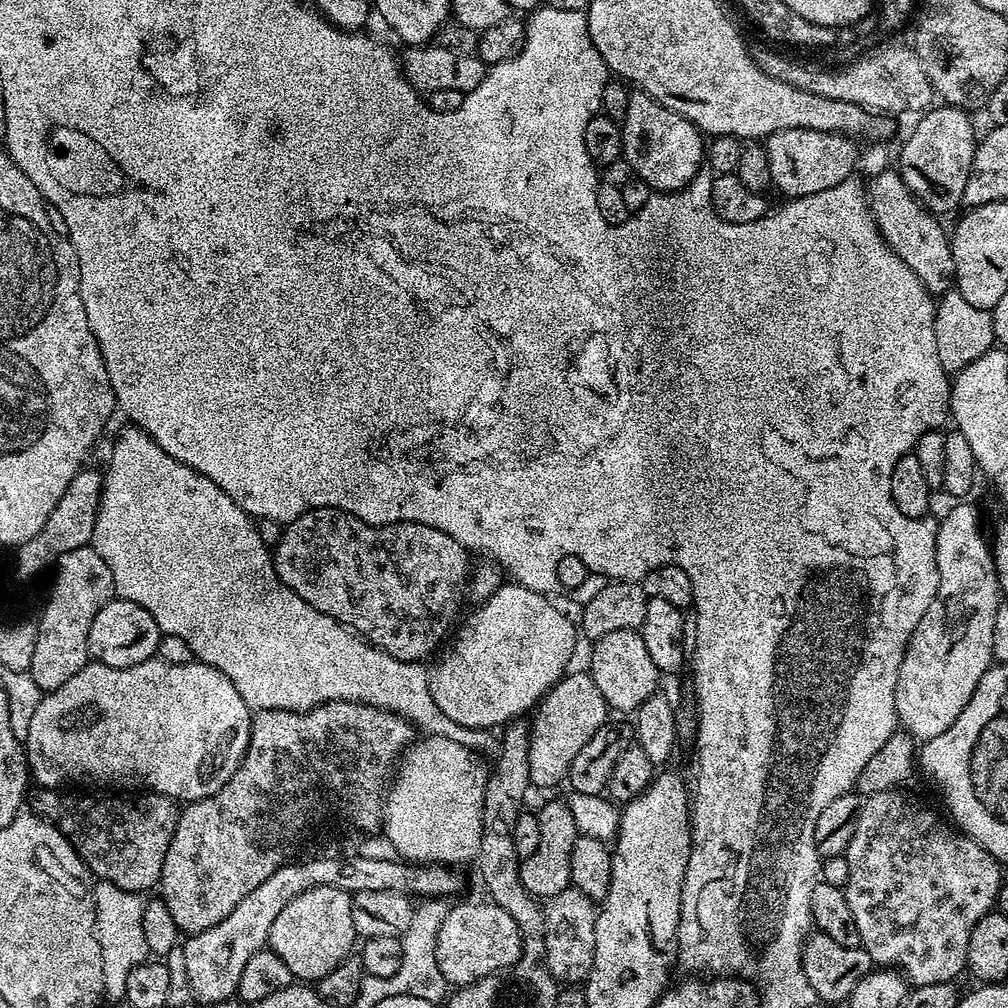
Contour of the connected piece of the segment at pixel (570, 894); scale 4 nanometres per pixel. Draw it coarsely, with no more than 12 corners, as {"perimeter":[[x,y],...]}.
{"perimeter":[[569,887],[544,908],[544,964],[587,981],[597,905]]}

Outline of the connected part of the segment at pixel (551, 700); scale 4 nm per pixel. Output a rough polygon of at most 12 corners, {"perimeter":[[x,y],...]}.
{"perimeter":[[572,670],[530,724],[531,783],[563,785],[609,719],[602,690]]}

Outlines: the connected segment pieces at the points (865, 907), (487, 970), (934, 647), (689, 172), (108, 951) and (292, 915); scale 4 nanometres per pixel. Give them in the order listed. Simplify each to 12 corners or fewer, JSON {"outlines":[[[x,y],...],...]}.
{"outlines":[[[902,793],[861,803],[846,902],[873,965],[967,969],[1002,865]],[[455,904],[440,923],[449,985],[503,972],[520,931],[497,904]],[[980,512],[936,530],[938,590],[898,670],[917,741],[954,726],[994,661],[1002,603]],[[632,92],[623,163],[653,193],[685,188],[706,140],[682,114]],[[95,885],[107,999],[123,1001],[130,970],[149,959],[145,897]],[[319,884],[282,906],[267,947],[318,982],[353,951],[352,896]]]}

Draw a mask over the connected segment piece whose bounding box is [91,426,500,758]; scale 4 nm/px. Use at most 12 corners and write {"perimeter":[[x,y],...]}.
{"perimeter":[[121,430],[91,543],[249,709],[332,700],[495,757],[276,576],[253,517]]}

